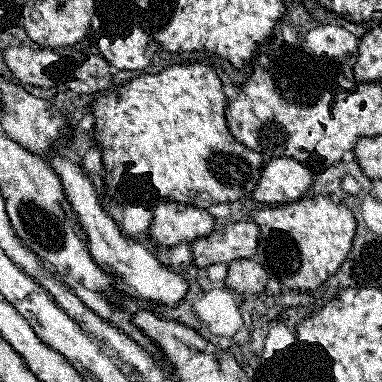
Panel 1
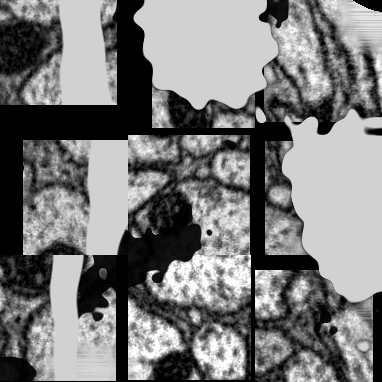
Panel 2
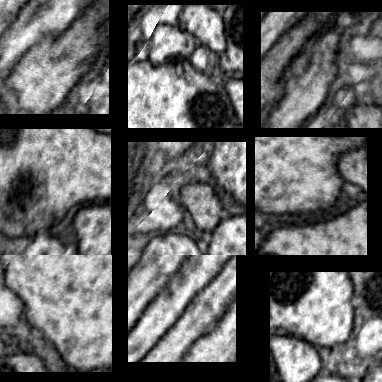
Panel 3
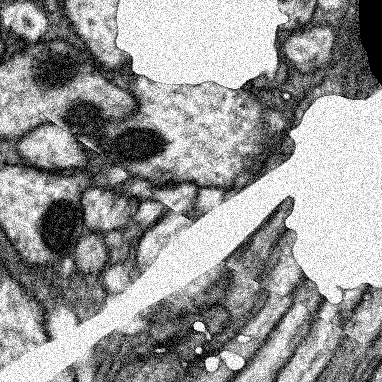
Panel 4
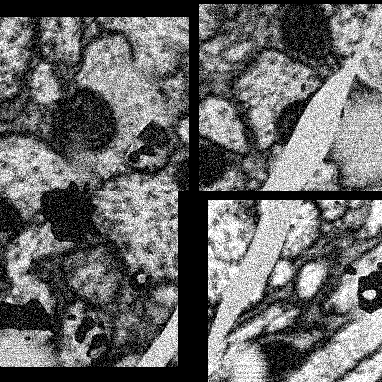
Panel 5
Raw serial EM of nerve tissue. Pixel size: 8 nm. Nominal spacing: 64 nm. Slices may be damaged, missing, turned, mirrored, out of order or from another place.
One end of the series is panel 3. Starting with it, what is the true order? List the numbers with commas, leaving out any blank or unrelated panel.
3, 4, 1, 2, 5

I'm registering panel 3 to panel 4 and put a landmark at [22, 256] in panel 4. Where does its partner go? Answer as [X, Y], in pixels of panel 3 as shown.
[40, 363]

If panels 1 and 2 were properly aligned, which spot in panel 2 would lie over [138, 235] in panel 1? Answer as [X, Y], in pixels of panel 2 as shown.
[280, 183]

